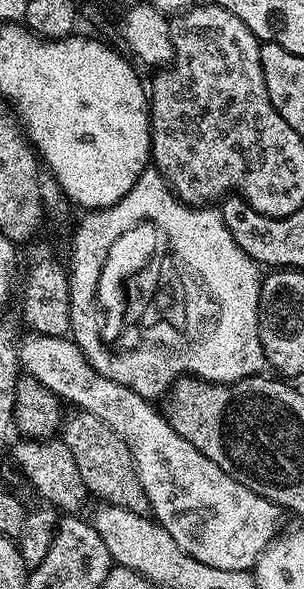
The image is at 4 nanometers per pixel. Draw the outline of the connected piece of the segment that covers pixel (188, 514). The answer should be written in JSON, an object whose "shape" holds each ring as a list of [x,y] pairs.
{"shape":[[[28,334],[18,344],[20,350],[20,366],[27,375],[33,376],[42,386],[60,397],[61,401],[68,400],[81,412],[94,414],[94,418],[104,420],[112,427],[114,434],[126,442],[126,450],[130,450],[130,458],[136,467],[138,482],[142,486],[145,498],[148,499],[148,508],[157,524],[160,524],[190,558],[198,562],[206,562],[206,566],[214,566],[214,570],[234,570],[248,572],[255,569],[256,561],[268,545],[281,535],[280,523],[286,517],[285,509],[280,505],[254,494],[254,490],[246,490],[242,482],[230,478],[222,466],[214,466],[202,450],[198,450],[159,411],[156,412],[149,401],[144,400],[127,388],[119,385],[102,374],[98,374],[90,366],[90,362],[82,354],[82,350],[70,338],[62,336],[37,336]]]}

